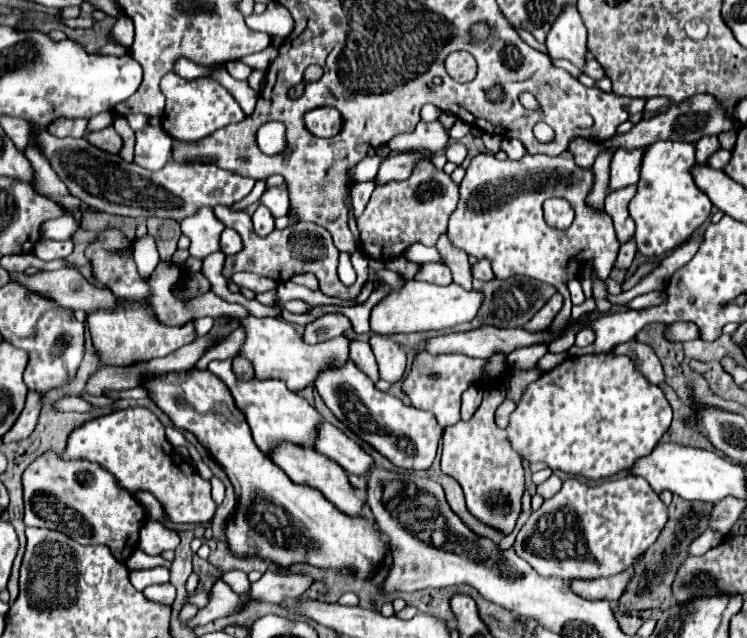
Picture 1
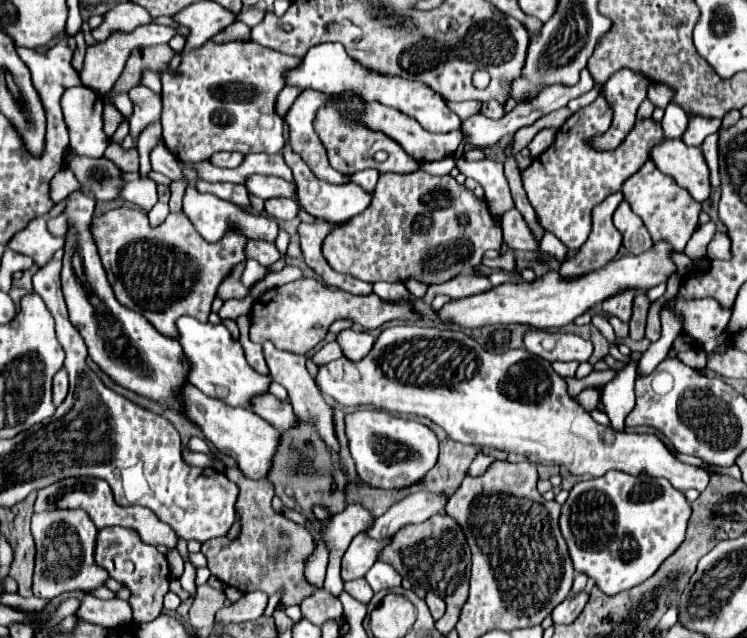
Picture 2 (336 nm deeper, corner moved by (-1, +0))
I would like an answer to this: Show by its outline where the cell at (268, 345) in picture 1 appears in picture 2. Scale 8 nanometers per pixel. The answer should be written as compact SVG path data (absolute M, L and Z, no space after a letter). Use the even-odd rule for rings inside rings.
M395 325L395 327L389 327L385 331L393 331L393 339L377 339L377 347L371 351L369 357L365 357L363 361L355 363L355 361L349 361L349 359L337 359L337 361L331 361L329 365L321 365L317 369L317 377L315 377L315 383L317 387L321 389L323 395L329 395L333 397L337 403L345 405L345 407L359 407L359 405L373 405L377 409L387 409L387 411L395 411L395 413L411 413L411 415L419 415L419 417L427 417L431 419L433 423L437 423L439 427L445 429L445 433L449 435L449 439L453 441L461 441L461 443L467 443L467 445L477 445L477 447L491 447L491 449L499 449L499 451L505 451L505 453L517 453L517 455L523 455L527 457L531 463L541 463L541 465L565 465L569 467L569 471L573 475L579 475L579 477L601 477L605 475L607 471L615 469L615 471L625 471L629 475L649 475L649 477L665 477L671 485L675 485L679 491L687 491L687 489L697 489L697 491L703 491L709 483L709 475L705 469L699 469L699 467L691 467L691 465L685 465L681 461L677 461L673 457L673 453L663 445L663 441L657 437L657 435L639 435L639 433L627 433L627 431L615 431L613 427L603 427L599 423L593 421L593 417L581 407L575 403L573 397L569 397L567 393L567 387L565 387L565 381L563 377L559 377L551 363L525 351L525 349L509 349L505 353L491 353L491 351L485 351L475 339L471 339L467 333L463 333L461 329L455 329L455 327L415 327L415 325Z

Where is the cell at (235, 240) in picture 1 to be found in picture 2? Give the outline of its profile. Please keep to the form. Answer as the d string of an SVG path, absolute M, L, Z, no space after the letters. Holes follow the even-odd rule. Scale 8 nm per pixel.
M247 241L247 245L245 245L245 257L247 259L255 259L261 265L269 267L271 263L275 263L281 257L281 253L269 241Z

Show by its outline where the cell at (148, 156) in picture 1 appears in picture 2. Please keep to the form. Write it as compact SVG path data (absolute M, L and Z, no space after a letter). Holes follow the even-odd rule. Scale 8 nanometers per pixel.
M137 85L129 91L129 97L133 101L133 117L129 119L131 123L131 137L137 139L141 135L141 131L159 121L161 117L161 97L157 93L153 93L151 89Z

